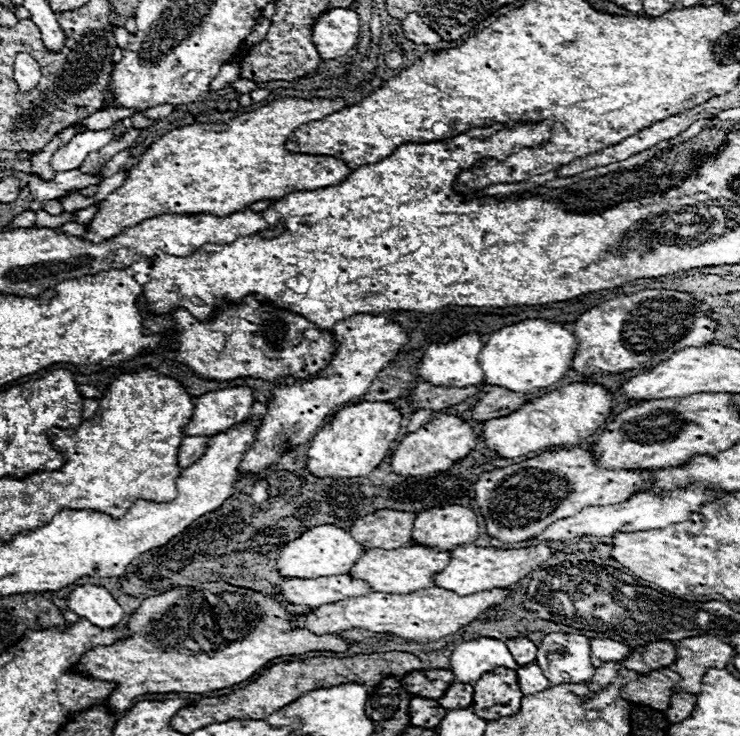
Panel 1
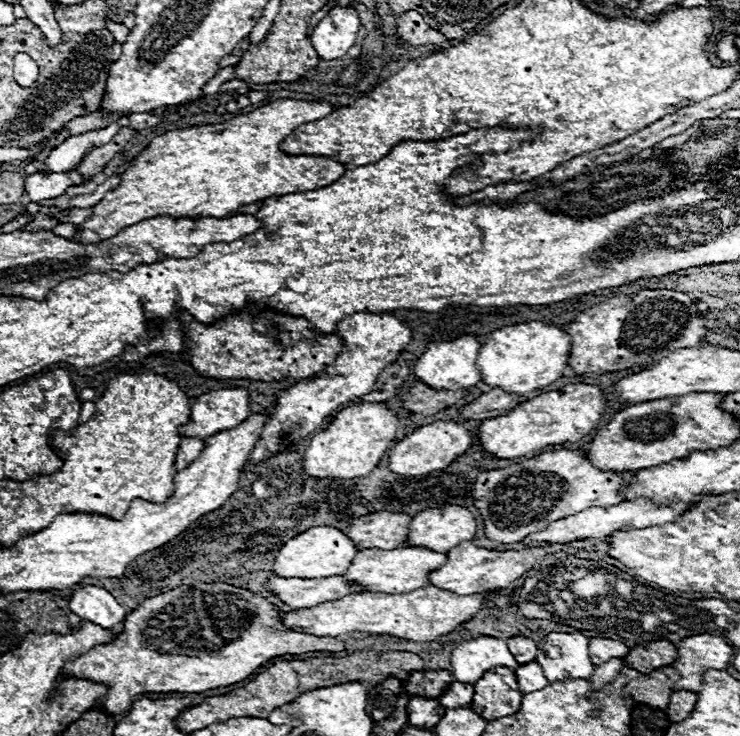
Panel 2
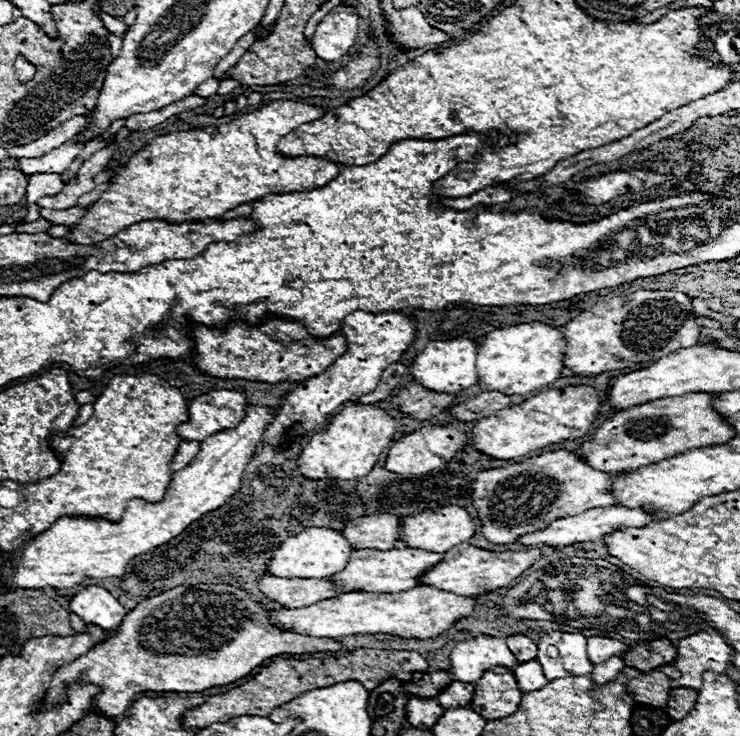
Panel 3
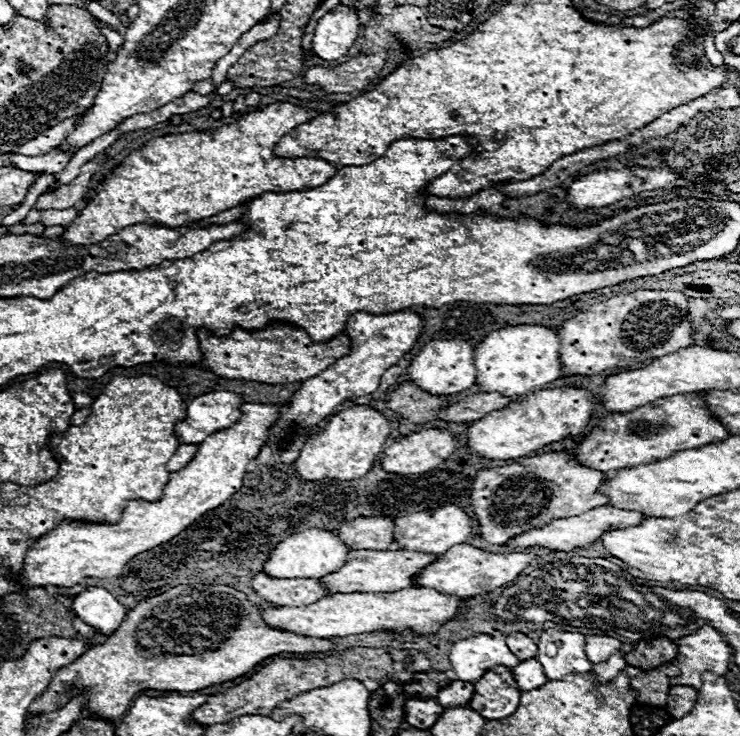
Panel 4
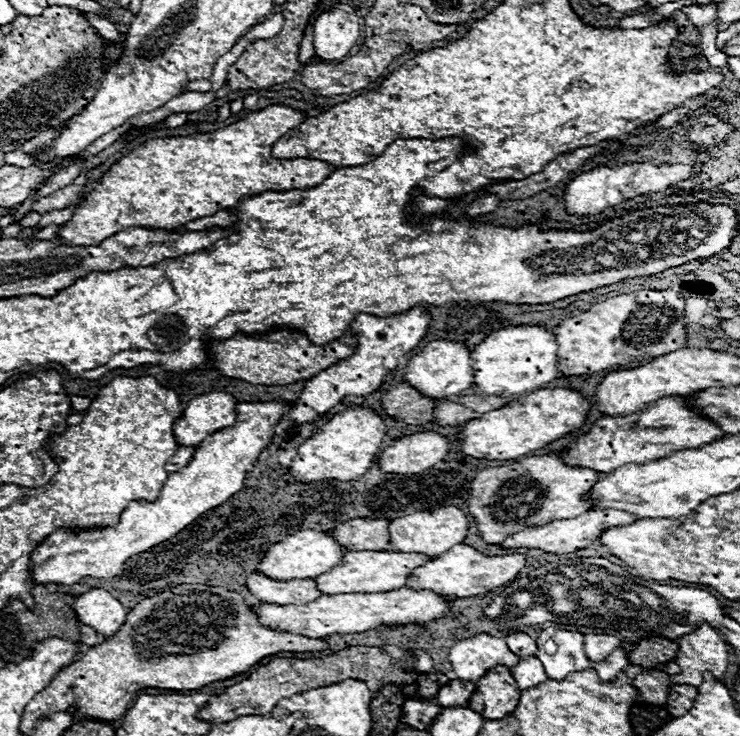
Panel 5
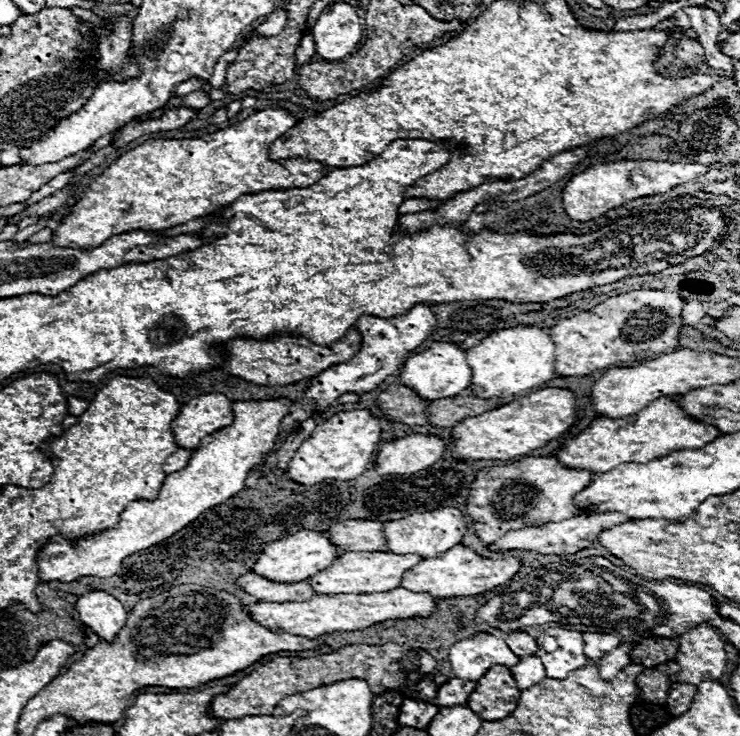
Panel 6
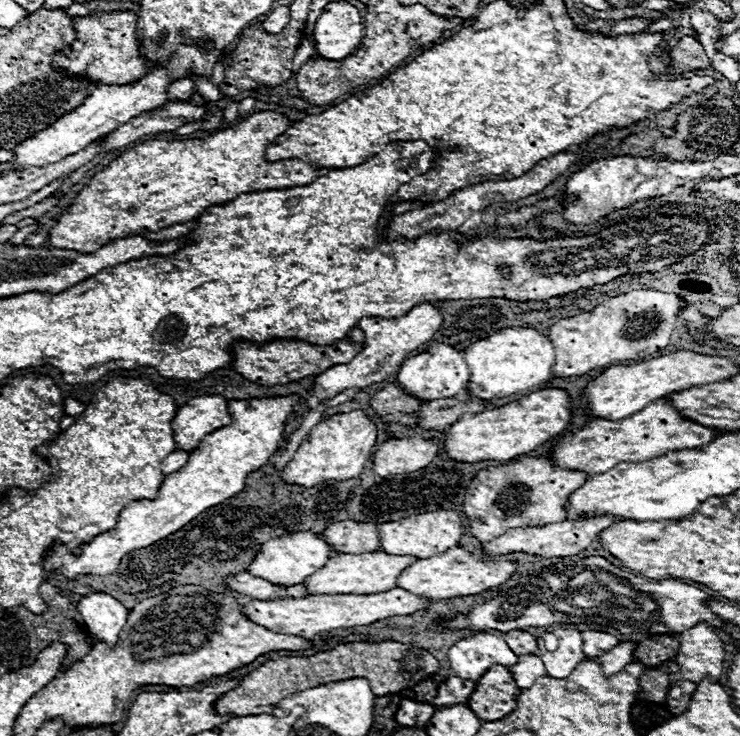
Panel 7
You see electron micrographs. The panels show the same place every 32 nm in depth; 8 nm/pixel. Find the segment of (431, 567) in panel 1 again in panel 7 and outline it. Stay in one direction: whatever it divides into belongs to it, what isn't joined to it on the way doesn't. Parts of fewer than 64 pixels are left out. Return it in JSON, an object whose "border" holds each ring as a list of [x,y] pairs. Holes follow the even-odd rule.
{"border":[[[384,552],[364,554],[334,554],[320,570],[308,576],[302,584],[308,594],[378,594],[396,588],[398,574],[412,564],[412,556],[384,556]]]}

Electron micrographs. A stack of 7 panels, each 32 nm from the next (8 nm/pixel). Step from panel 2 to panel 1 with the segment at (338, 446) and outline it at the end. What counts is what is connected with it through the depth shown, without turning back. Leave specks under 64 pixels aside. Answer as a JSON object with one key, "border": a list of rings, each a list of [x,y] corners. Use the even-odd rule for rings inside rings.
{"border":[[[360,402],[342,408],[330,424],[326,424],[310,442],[308,454],[306,454],[306,468],[310,474],[320,478],[360,478],[372,474],[372,470],[384,460],[390,448],[394,448],[398,430],[400,430],[402,416],[390,402]]]}

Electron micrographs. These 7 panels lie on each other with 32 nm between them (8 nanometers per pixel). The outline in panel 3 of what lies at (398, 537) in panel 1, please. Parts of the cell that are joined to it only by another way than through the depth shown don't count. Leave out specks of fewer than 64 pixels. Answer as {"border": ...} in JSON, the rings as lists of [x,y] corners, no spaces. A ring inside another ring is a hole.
{"border":[[[380,514],[380,516],[362,516],[350,520],[342,528],[342,536],[350,542],[354,550],[372,548],[372,550],[392,550],[398,544],[400,534],[398,516]]]}

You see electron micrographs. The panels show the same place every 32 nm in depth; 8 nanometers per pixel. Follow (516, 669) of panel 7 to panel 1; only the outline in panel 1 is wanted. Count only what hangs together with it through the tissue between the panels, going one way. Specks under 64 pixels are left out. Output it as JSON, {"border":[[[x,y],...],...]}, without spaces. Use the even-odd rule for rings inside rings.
{"border":[[[536,662],[520,666],[516,670],[516,676],[520,680],[520,690],[524,694],[534,694],[534,692],[542,692],[544,688],[550,688],[552,684],[546,680],[546,676],[542,674],[540,666]]]}

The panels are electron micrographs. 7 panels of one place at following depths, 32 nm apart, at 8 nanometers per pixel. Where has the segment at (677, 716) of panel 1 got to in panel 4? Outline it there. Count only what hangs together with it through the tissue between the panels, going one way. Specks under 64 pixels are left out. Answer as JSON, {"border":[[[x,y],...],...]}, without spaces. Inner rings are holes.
{"border":[[[672,686],[670,688],[670,698],[686,698],[690,702],[694,702],[698,696],[698,690],[692,686]]]}

